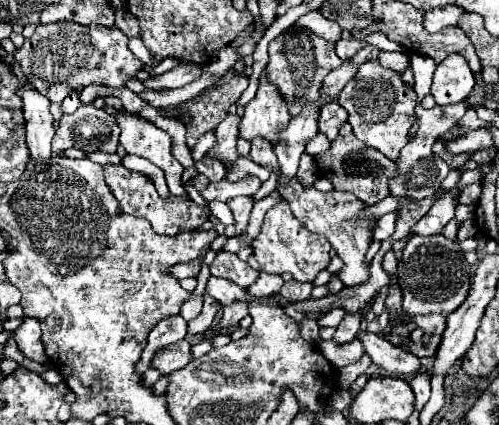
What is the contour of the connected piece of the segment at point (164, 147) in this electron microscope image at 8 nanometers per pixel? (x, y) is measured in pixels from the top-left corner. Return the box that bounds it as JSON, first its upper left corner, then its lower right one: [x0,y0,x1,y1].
[116,110,189,196]

